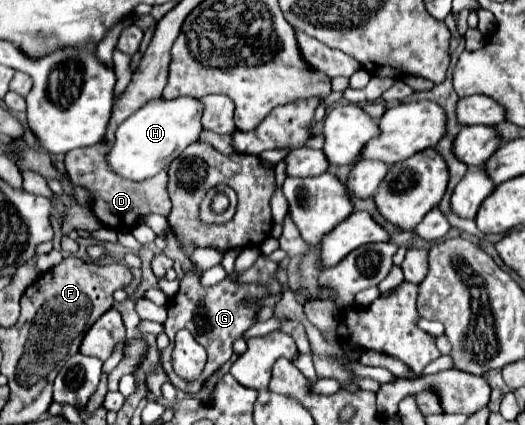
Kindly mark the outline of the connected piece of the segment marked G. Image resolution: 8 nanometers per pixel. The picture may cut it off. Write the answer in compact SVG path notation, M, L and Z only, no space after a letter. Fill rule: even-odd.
M189 271L185 273L185 277L181 279L181 287L179 291L169 299L169 319L165 321L165 333L171 337L171 345L167 349L161 351L161 363L163 369L169 377L169 381L185 391L185 393L197 393L205 379L215 373L225 361L231 359L233 355L233 343L243 337L243 333L257 323L257 313L261 309L261 299L269 297L271 289L263 283L243 283L235 277L225 277L221 283L213 285L213 287L203 287L201 285L201 275L199 271ZM179 329L187 329L191 331L191 335L195 337L195 341L199 345L203 345L203 349L207 351L207 363L205 369L201 371L201 375L195 381L185 381L181 379L173 369L171 369L171 349L173 349L173 341L175 341L175 333Z

